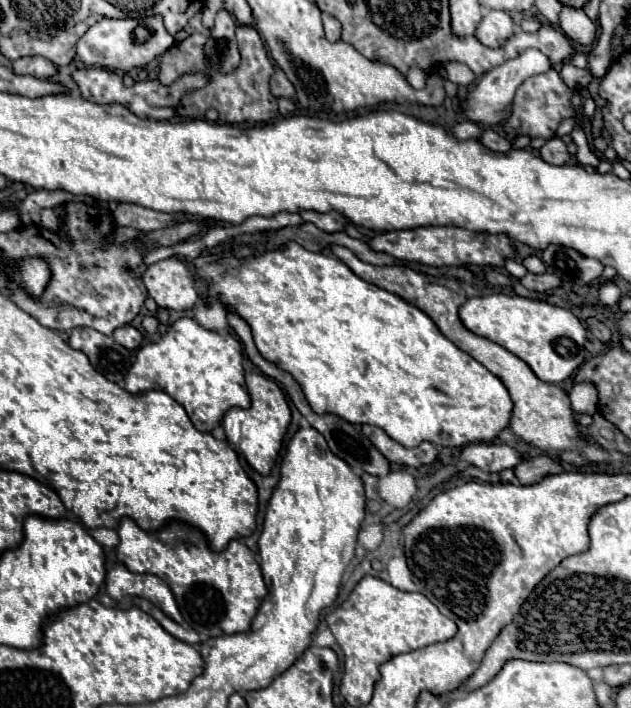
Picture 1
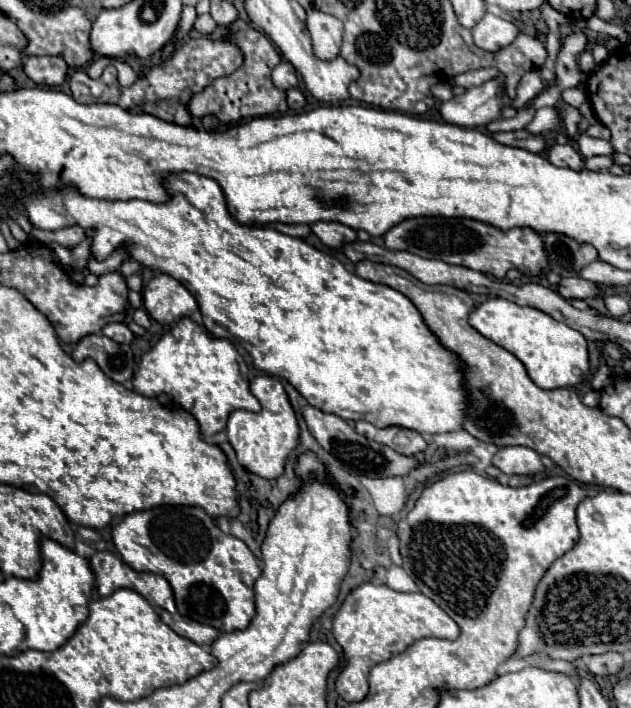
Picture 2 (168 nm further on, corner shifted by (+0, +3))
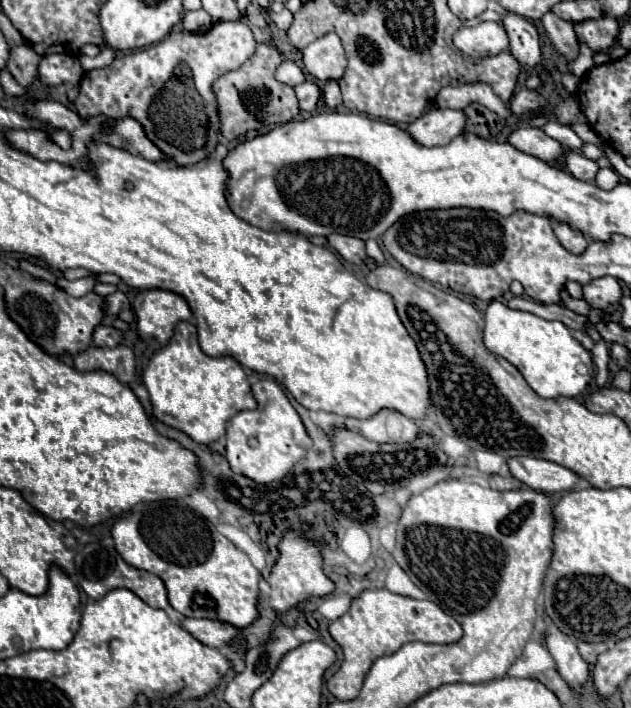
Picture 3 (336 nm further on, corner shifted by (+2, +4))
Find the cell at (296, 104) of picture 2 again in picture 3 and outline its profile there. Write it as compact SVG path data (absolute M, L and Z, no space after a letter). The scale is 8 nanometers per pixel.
M305 81L305 83L295 87L295 95L299 99L299 109L313 113L317 109L317 101L321 97L321 89L315 83Z

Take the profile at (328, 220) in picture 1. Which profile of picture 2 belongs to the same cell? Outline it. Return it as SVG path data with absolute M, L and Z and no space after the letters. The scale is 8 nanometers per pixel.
M317 222L311 226L315 236L329 248L341 248L345 242L355 242L357 232L351 230L349 226L337 224L337 222Z

